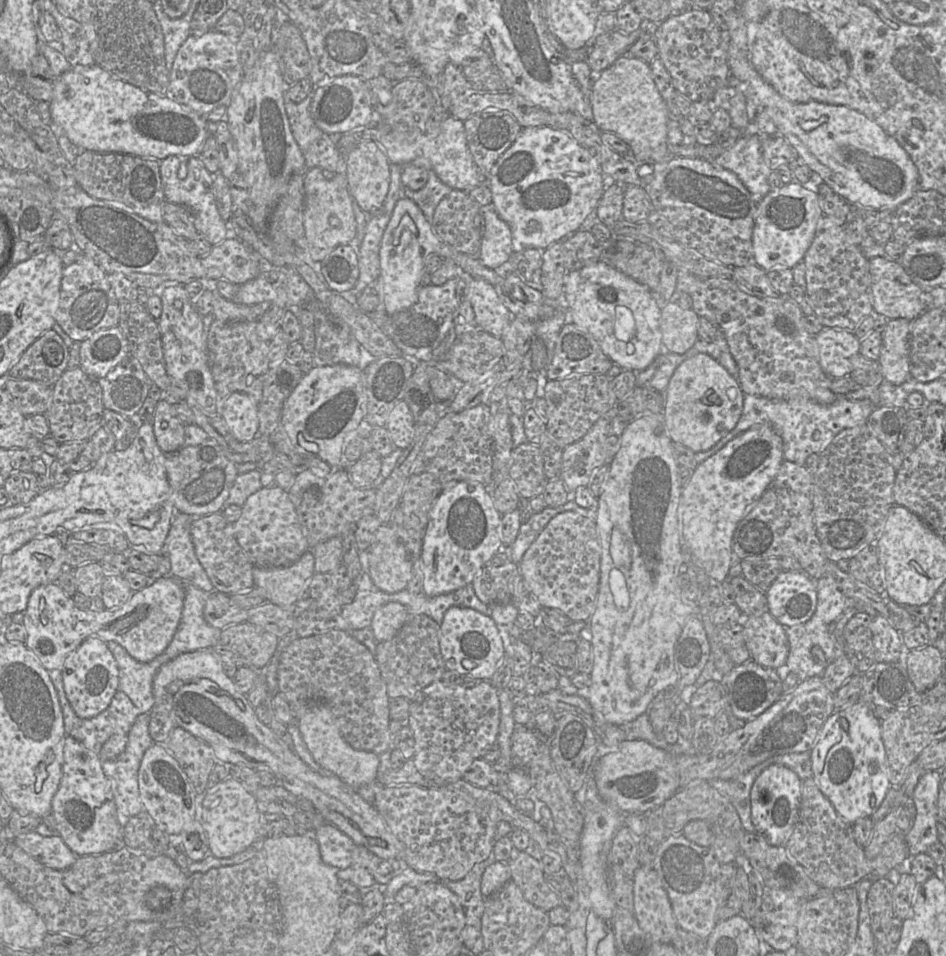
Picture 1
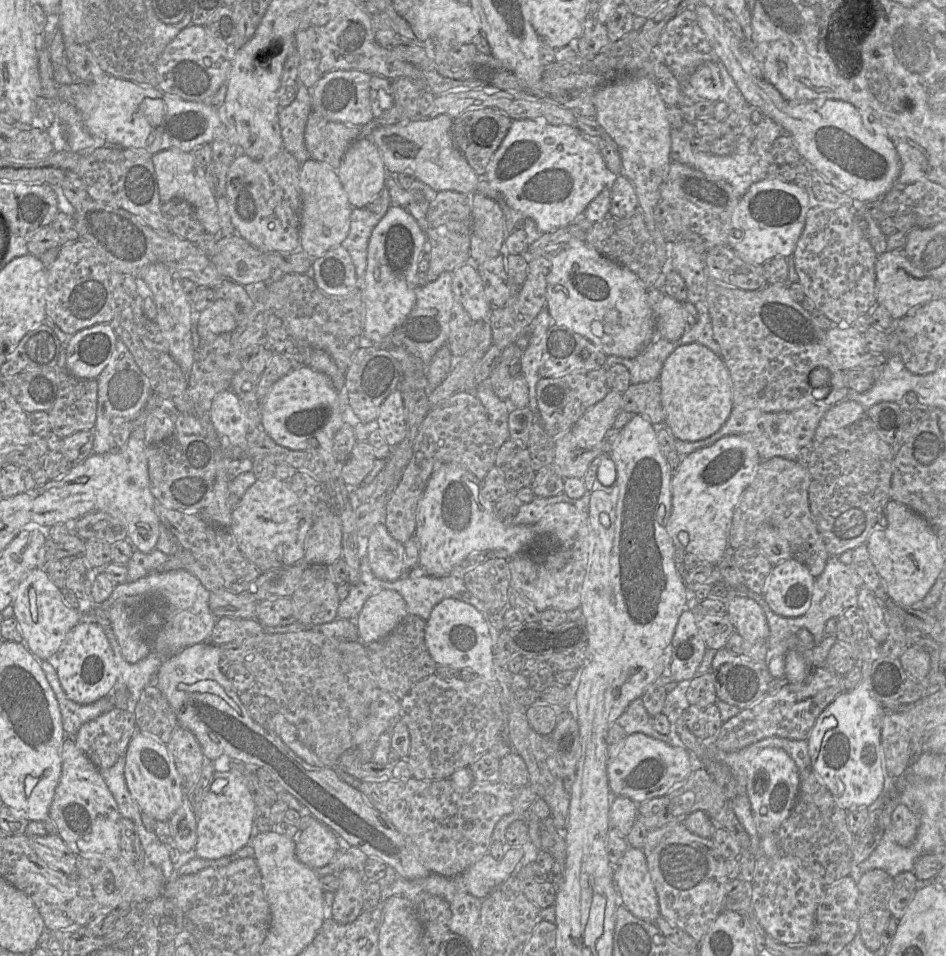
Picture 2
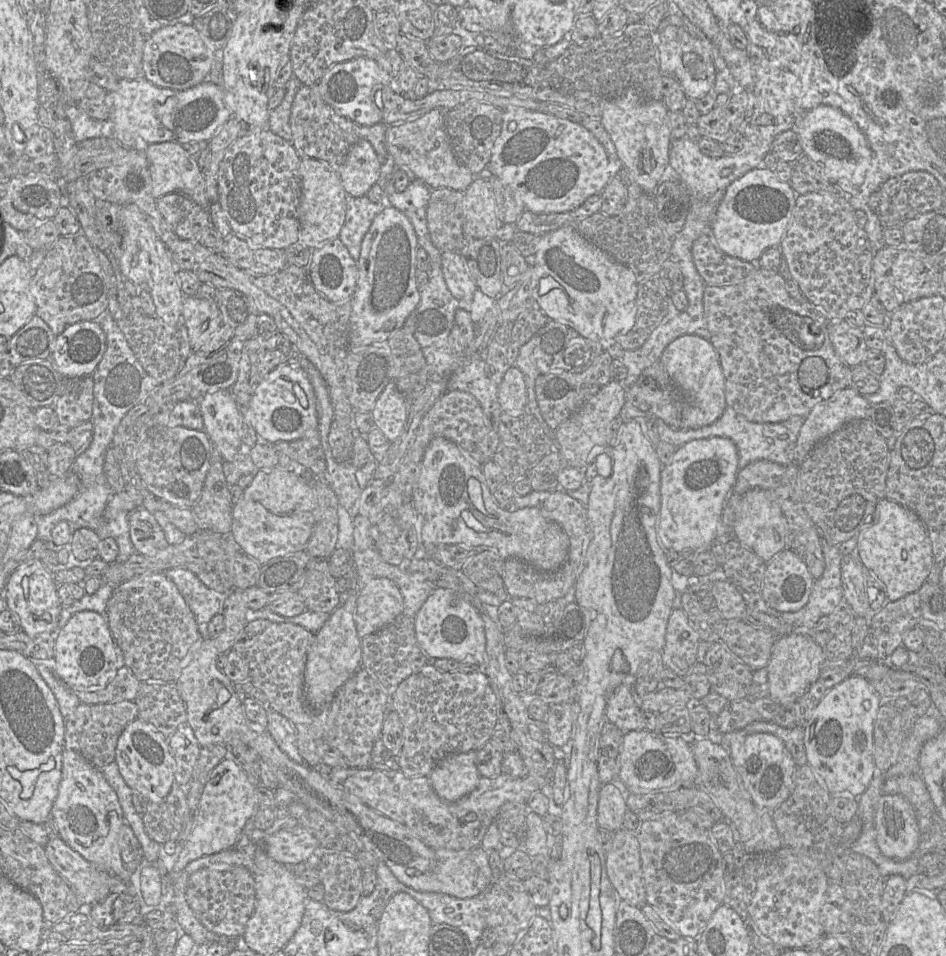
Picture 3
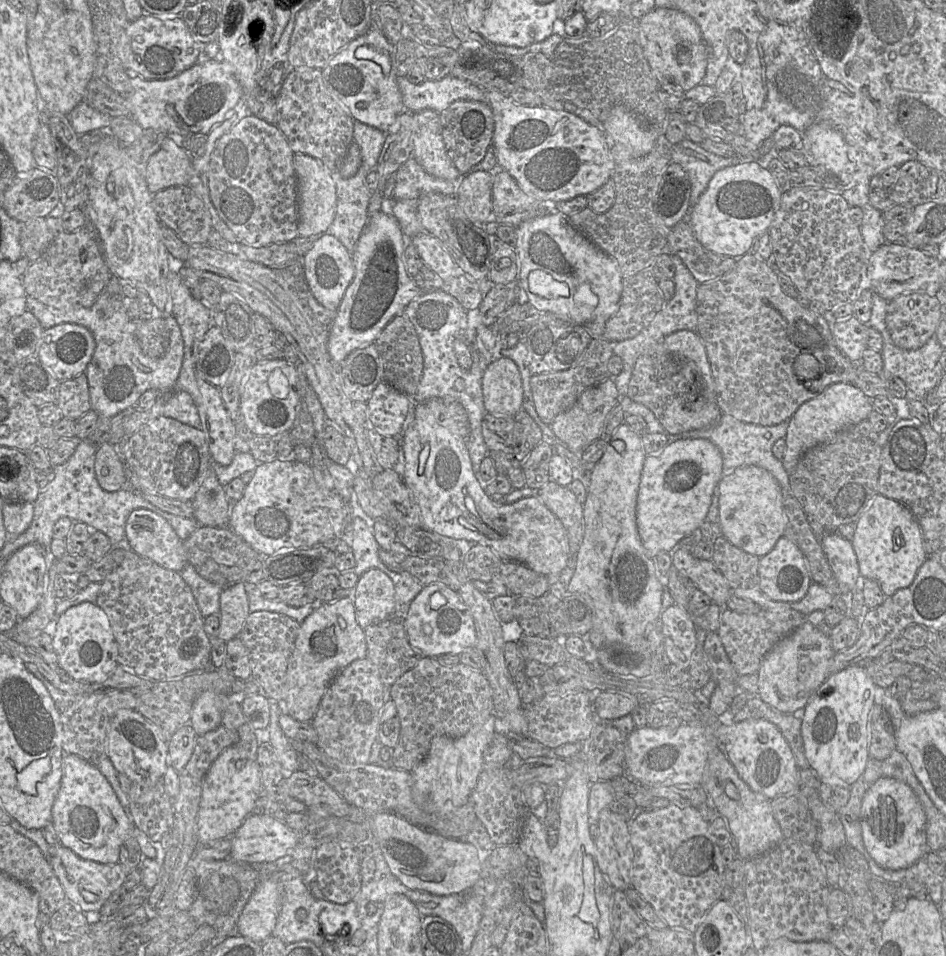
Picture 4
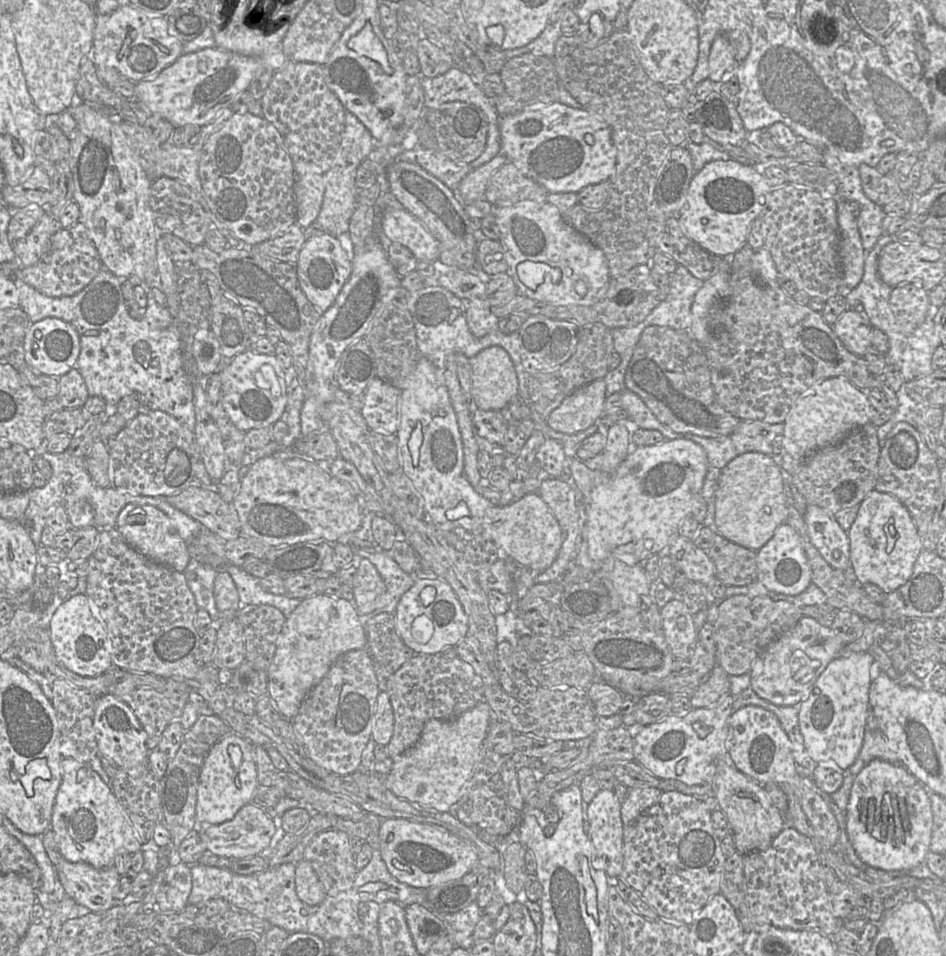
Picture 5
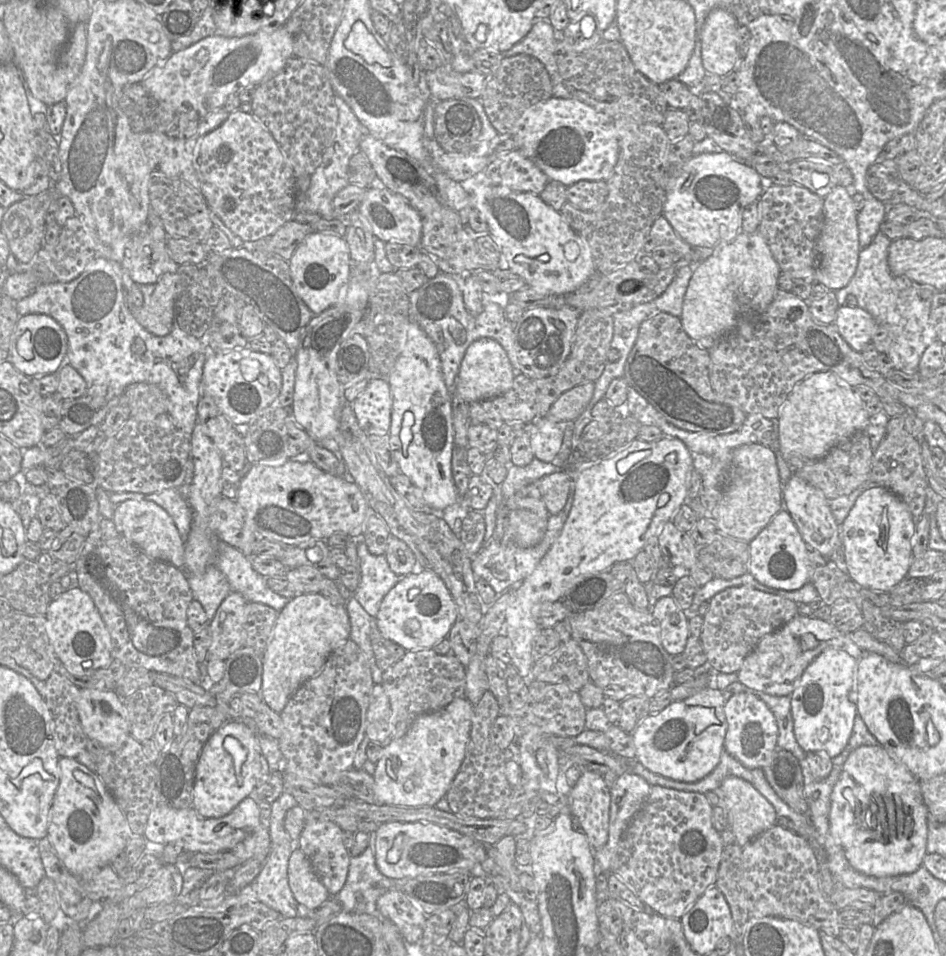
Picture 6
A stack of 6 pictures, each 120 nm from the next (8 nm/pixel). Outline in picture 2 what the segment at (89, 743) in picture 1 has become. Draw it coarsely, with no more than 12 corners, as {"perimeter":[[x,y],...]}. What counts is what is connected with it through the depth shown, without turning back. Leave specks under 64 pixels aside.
{"perimeter":[[40,662],[58,701],[63,729],[74,737],[83,724],[115,707],[111,695],[91,704],[72,701],[56,669]]}

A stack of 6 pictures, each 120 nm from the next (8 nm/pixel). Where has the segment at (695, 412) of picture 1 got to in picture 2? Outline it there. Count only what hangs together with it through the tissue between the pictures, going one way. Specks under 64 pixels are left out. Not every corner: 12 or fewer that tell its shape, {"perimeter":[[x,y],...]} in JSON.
{"perimeter":[[678,346],[659,381],[676,439],[708,438],[731,414],[721,356]]}

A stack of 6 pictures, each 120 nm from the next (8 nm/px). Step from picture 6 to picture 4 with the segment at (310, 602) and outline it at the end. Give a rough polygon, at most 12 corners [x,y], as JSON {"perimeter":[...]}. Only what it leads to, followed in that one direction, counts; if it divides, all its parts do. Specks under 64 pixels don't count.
{"perimeter":[[351,598],[301,623],[281,714],[311,723],[335,676],[367,657]]}

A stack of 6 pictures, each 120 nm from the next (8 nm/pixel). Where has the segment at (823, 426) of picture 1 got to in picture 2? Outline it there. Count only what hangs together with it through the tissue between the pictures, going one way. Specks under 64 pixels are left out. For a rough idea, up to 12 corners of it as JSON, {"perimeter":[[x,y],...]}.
{"perimeter":[[733,405],[717,432],[676,439],[685,457],[722,437],[740,435],[761,460],[796,460],[812,445],[827,410],[764,412]]}

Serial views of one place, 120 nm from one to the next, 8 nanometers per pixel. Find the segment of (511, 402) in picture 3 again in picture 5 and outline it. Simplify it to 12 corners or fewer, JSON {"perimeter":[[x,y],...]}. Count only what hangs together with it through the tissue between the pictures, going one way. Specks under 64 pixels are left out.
{"perimeter":[[506,350],[471,359],[474,409],[503,411],[518,397]]}

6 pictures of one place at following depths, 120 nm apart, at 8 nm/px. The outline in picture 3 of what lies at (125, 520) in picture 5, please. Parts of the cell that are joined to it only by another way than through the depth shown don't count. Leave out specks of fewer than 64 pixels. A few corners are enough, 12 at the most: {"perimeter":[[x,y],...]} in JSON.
{"perimeter":[[147,509],[133,510],[129,536],[137,553],[153,557],[168,546]]}

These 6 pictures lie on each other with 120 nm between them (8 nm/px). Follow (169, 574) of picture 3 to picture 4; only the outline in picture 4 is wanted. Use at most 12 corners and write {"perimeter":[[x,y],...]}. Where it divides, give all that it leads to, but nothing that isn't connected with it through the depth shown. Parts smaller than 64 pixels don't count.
{"perimeter":[[189,563],[179,574],[202,617],[218,614],[222,588]]}

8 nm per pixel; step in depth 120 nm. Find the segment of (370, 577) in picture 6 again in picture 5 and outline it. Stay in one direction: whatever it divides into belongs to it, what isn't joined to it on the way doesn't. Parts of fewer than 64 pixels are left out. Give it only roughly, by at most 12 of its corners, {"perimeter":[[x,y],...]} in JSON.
{"perimeter":[[356,549],[375,566],[385,584],[370,615],[394,614],[416,578],[404,572],[385,551]]}

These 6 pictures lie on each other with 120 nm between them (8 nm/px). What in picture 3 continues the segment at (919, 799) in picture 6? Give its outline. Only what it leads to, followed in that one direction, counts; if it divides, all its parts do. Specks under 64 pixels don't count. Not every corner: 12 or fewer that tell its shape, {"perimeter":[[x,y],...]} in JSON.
{"perimeter":[[882,794],[875,811],[880,851],[905,860],[920,843],[903,796]]}

